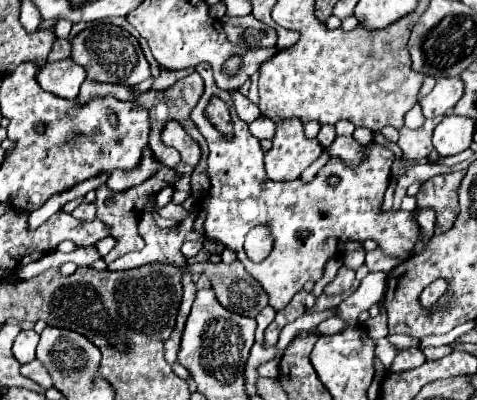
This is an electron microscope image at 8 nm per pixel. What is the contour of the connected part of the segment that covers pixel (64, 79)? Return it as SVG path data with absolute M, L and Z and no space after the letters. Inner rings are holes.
M70 58L54 62L54 64L48 62L36 72L36 82L46 92L66 100L72 100L78 96L84 78L86 78L84 68L74 64Z

